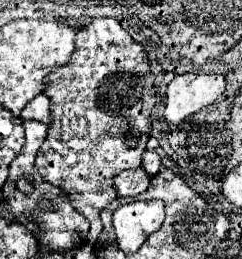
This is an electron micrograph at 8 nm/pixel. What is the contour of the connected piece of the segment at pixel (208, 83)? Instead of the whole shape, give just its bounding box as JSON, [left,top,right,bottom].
[165,74,225,124]

